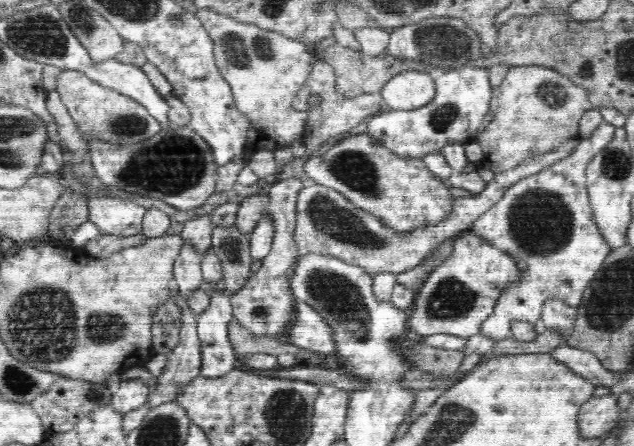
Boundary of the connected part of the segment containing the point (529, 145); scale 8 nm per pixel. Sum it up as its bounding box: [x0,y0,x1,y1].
[475,66,595,173]

